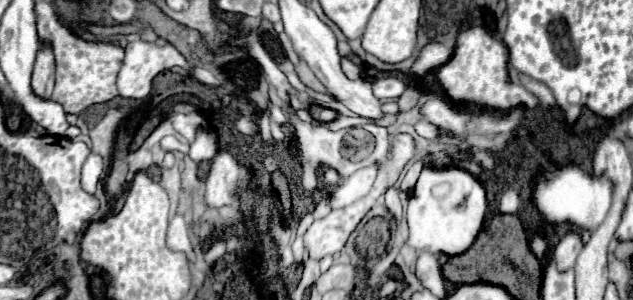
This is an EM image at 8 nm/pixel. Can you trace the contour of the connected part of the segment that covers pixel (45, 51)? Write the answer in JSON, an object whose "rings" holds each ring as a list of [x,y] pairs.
{"rings":[[[42,46],[36,56],[36,64],[34,64],[34,72],[32,72],[32,90],[34,90],[34,94],[38,94],[38,98],[50,100],[50,96],[52,96],[54,56],[52,56],[50,46]]]}

